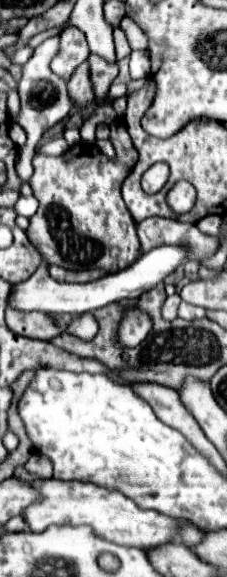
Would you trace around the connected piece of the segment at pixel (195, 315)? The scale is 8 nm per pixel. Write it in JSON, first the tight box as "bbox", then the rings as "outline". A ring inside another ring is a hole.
{"bbox":[178,303,206,321],"outline":[[[180,303],[180,309],[178,309],[178,317],[186,319],[186,321],[194,321],[194,319],[202,319],[206,317],[206,309],[202,307],[196,307],[196,305],[190,305],[190,303]]]}

